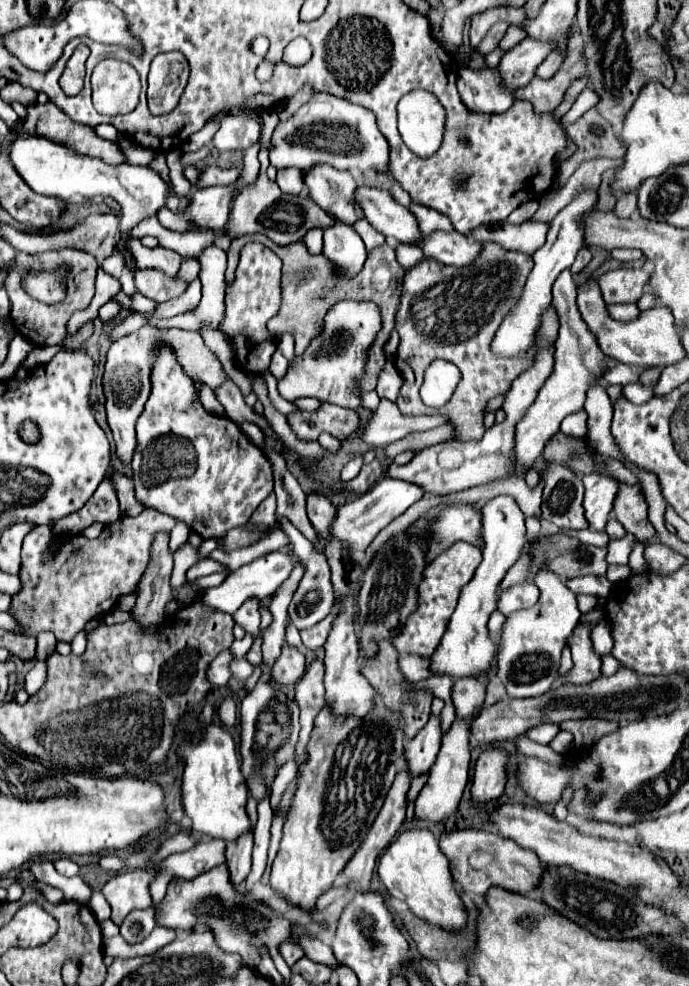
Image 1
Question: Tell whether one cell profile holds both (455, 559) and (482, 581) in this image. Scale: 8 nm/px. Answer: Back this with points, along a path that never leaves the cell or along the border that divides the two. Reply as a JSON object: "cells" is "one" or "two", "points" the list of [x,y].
{"cells":"two","points":[[449,625],[463,586],[468,584],[469,580],[473,578],[475,570],[482,562],[482,549]]}

